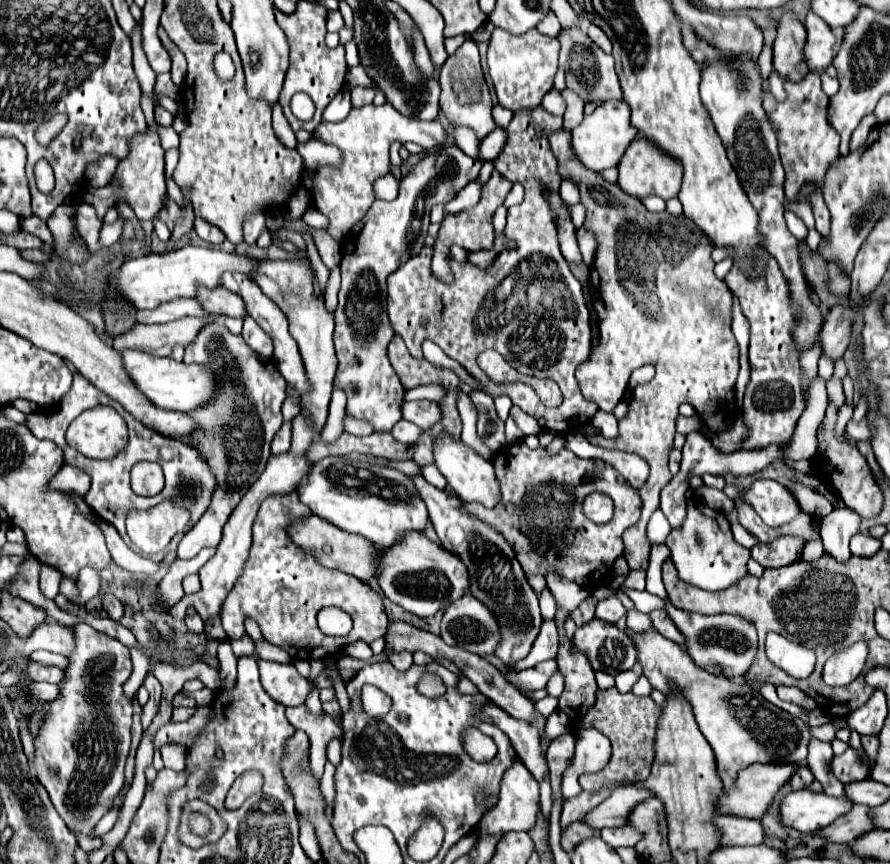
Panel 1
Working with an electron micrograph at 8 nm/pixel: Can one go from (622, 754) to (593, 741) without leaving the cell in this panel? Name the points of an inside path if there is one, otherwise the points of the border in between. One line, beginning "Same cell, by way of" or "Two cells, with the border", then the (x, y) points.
Two cells, with the border (581, 717), (582, 724), (586, 728), (598, 729), (603, 735), (608, 737), (612, 745), (612, 755), (604, 769), (596, 773), (582, 774), (578, 778)

